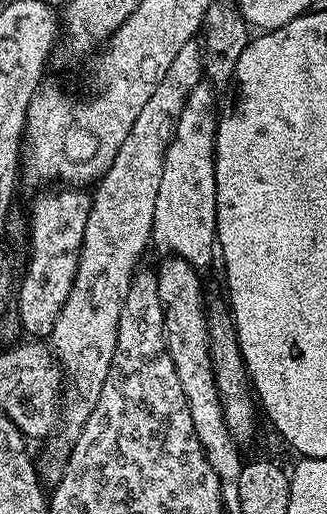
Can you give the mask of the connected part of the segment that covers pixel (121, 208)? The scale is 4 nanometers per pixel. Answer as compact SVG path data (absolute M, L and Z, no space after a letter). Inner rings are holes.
M195 40L185 42L185 46L177 50L169 70L165 70L165 78L161 78L156 92L149 97L149 102L145 102L141 114L137 114L137 122L133 122L133 130L129 130L125 142L121 142L121 150L117 150L113 166L109 166L109 170L91 192L89 222L85 222L85 238L77 262L77 274L73 278L73 288L69 290L69 298L65 298L65 306L61 306L61 314L57 314L57 322L53 322L49 337L49 347L59 361L65 377L65 387L61 392L61 427L57 434L46 437L44 444L47 445L40 450L39 456L37 452L39 479L44 485L54 486L63 481L63 471L69 462L75 439L81 434L89 414L93 414L101 398L101 390L105 386L105 378L109 374L109 366L113 366L113 354L117 350L117 326L121 310L125 306L125 298L129 298L131 280L141 262L139 258L147 244L152 243L153 206L157 206L157 189L161 186L161 170L165 166L167 147L175 139L175 127L181 118L181 110L185 110L185 102L189 102L189 94L193 94L193 90L198 84L204 83L204 80L203 49Z

